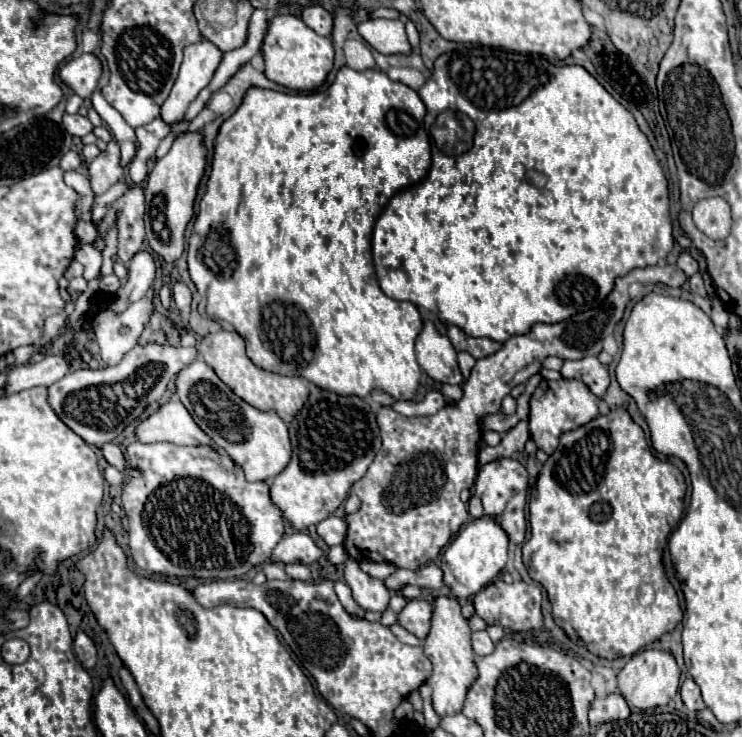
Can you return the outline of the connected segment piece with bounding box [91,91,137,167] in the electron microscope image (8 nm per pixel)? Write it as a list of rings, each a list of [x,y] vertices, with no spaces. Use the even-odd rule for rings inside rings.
[[[95,91],[93,93],[93,109],[99,113],[99,117],[109,125],[109,129],[111,129],[111,133],[113,133],[113,137],[119,141],[119,145],[121,145],[121,161],[123,161],[123,165],[127,167],[129,163],[131,163],[131,159],[135,157],[135,153],[137,153],[137,149],[135,149],[135,131],[125,123],[125,119],[121,117],[121,113],[119,111],[115,111],[105,99],[103,99],[103,95],[99,93],[99,91]]]

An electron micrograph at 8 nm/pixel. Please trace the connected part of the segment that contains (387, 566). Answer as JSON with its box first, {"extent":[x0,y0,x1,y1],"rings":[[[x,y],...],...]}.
{"extent":[359,561,397,579],"rings":[[[361,561],[359,567],[371,575],[371,577],[377,577],[377,579],[385,579],[387,575],[391,575],[391,571],[395,571],[397,567],[391,565],[391,563],[375,563],[375,561]]]}

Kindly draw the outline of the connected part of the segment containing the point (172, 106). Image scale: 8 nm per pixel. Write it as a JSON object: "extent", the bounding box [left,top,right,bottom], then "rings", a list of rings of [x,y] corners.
{"extent":[161,39,223,125],"rings":[[[207,39],[187,47],[179,77],[169,97],[161,105],[161,119],[167,125],[173,125],[185,117],[189,103],[199,95],[201,89],[209,85],[221,57],[223,53],[213,43],[207,43]]]}

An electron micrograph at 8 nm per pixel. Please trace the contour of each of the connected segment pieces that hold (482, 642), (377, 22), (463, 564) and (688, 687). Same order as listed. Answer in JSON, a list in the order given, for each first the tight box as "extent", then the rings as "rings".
[{"extent":[473,631,495,655],"rings":[[[475,631],[473,633],[473,651],[477,655],[489,655],[489,653],[493,653],[493,649],[495,649],[495,645],[489,639],[487,631]]]},{"extent":[357,19,411,53],"rings":[[[367,19],[357,25],[357,33],[379,53],[411,53],[405,25],[399,19]]]},{"extent":[439,517,509,599],"rings":[[[491,517],[473,519],[461,527],[457,537],[447,545],[439,569],[443,571],[443,583],[457,599],[467,599],[491,583],[507,563],[509,537]]]},{"extent":[679,677,705,711],"rings":[[[687,677],[687,679],[683,681],[679,693],[681,693],[681,699],[683,699],[683,703],[685,703],[687,709],[691,709],[691,711],[701,711],[701,709],[705,709],[705,703],[703,703],[703,699],[701,699],[701,691],[699,691],[697,683],[695,683],[691,677]]]}]

